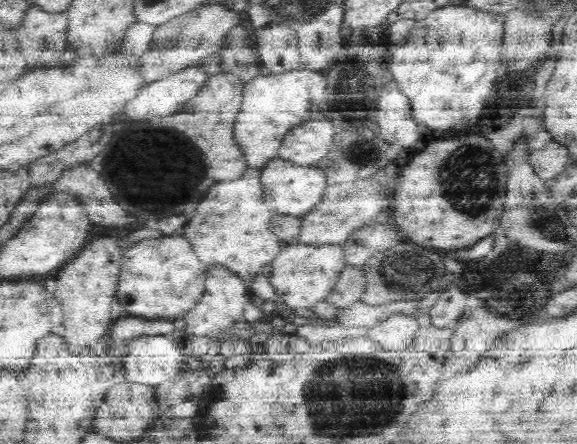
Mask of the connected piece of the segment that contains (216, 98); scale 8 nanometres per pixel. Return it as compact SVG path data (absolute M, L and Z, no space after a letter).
M219 72L208 79L202 92L188 104L204 104L206 112L214 112L216 118L224 118L224 122L230 126L234 116L240 112L240 102L244 96L242 88L244 84L236 75Z

